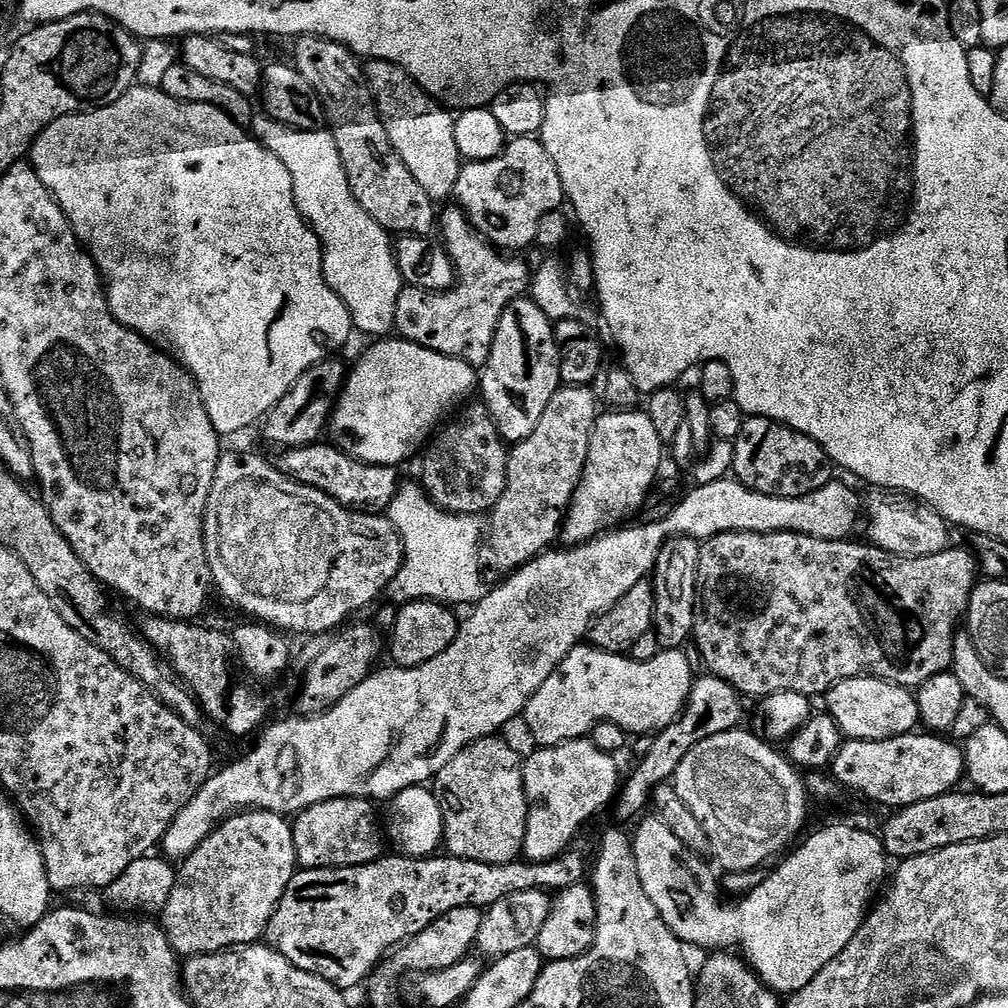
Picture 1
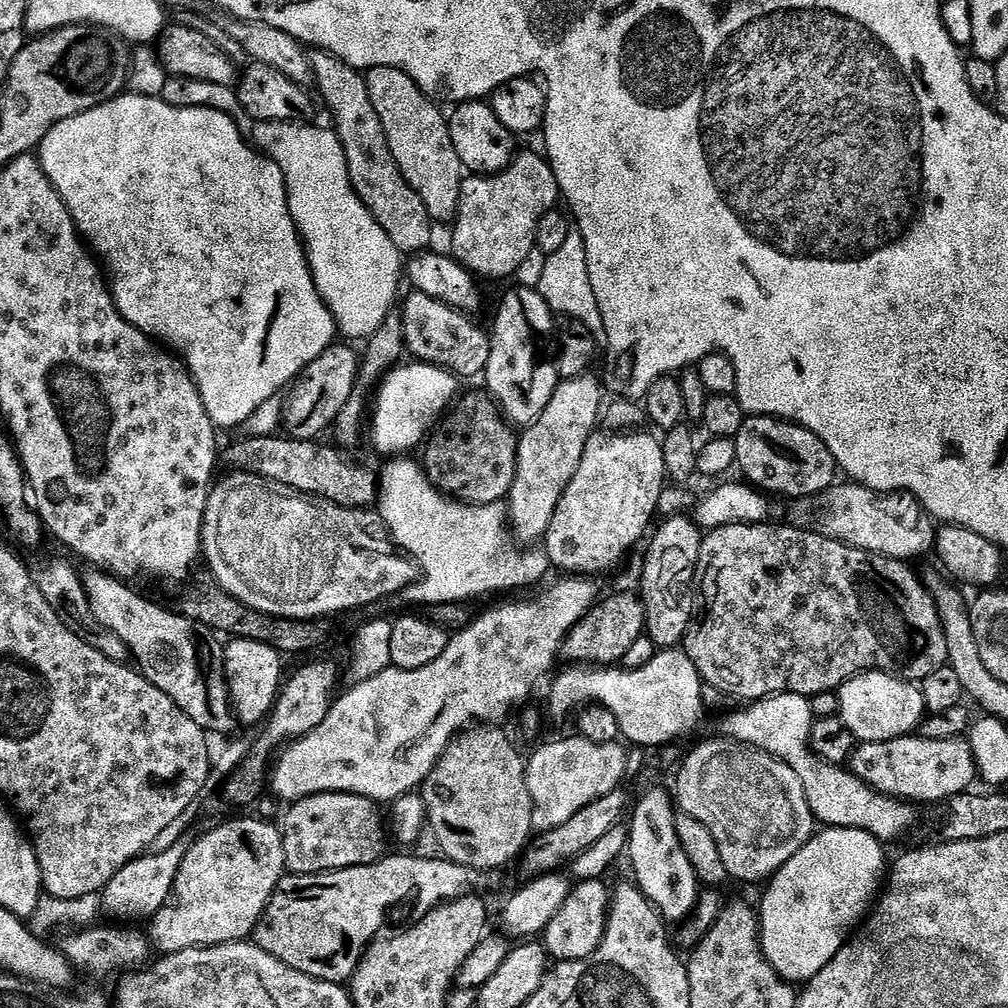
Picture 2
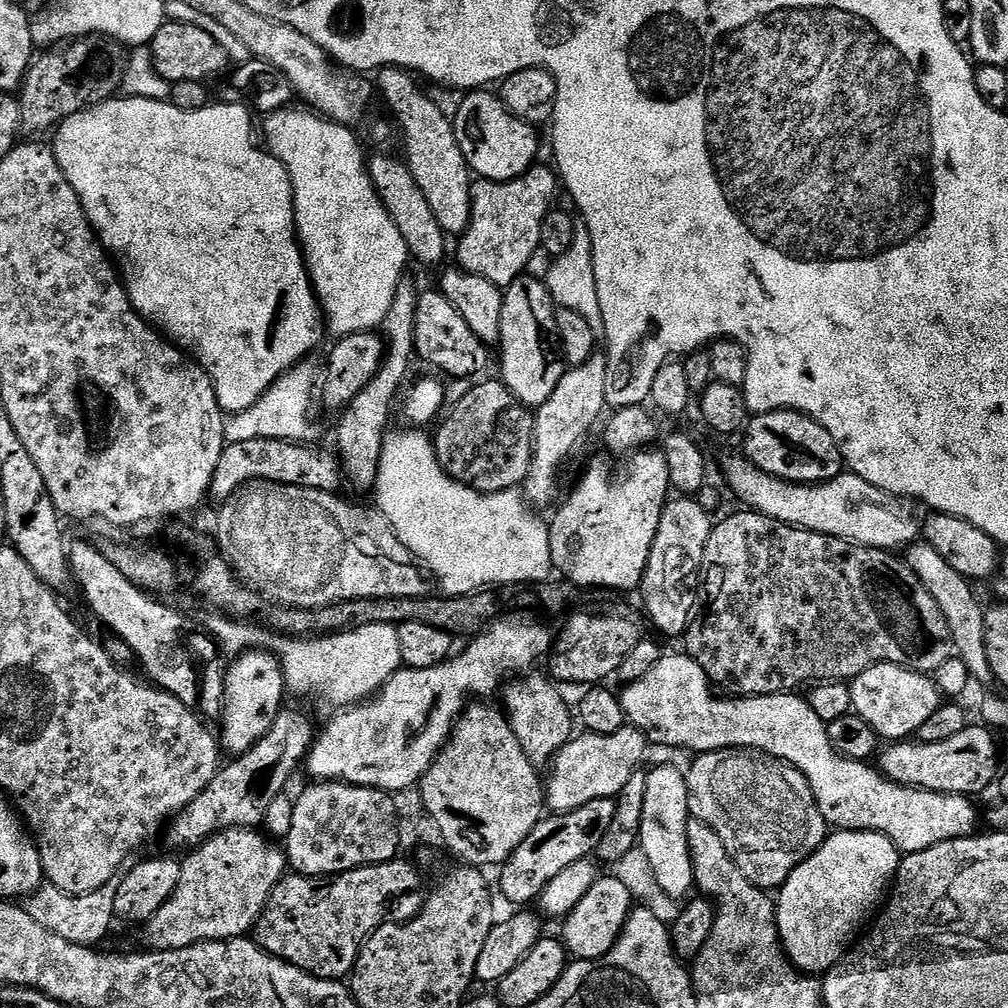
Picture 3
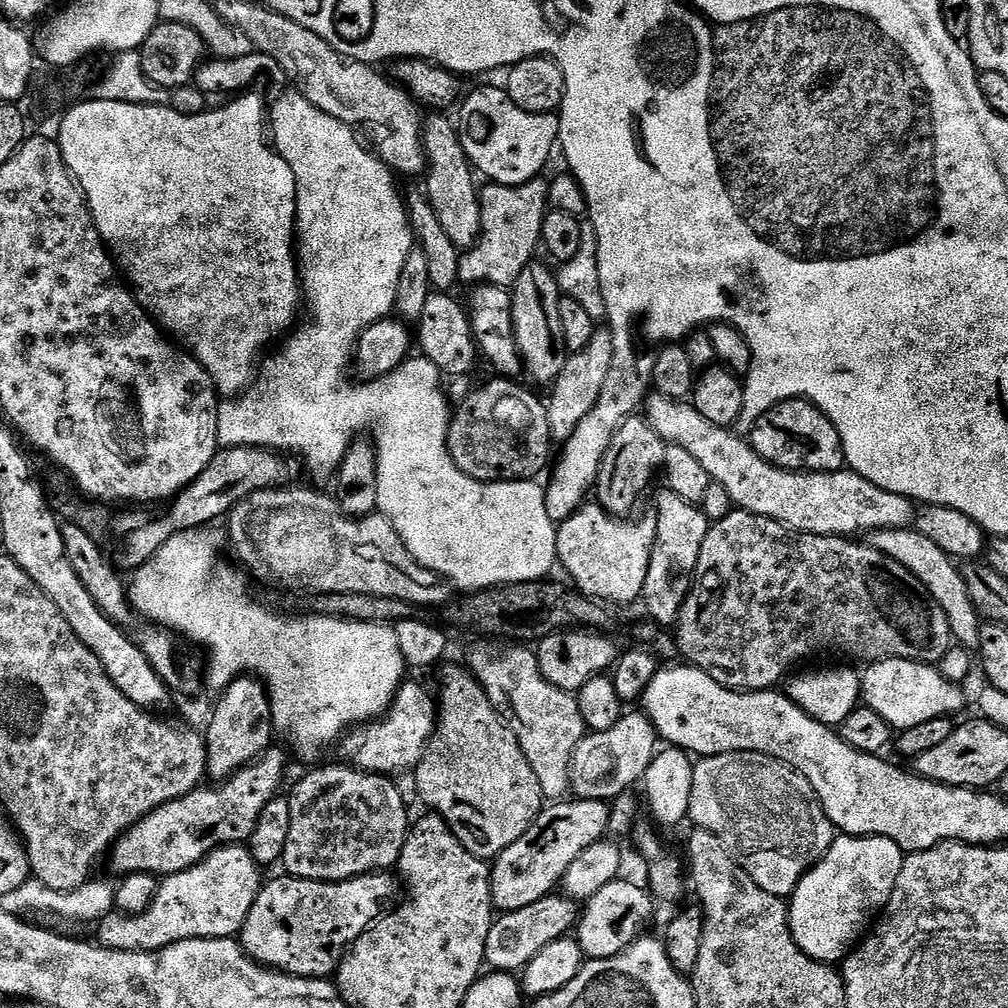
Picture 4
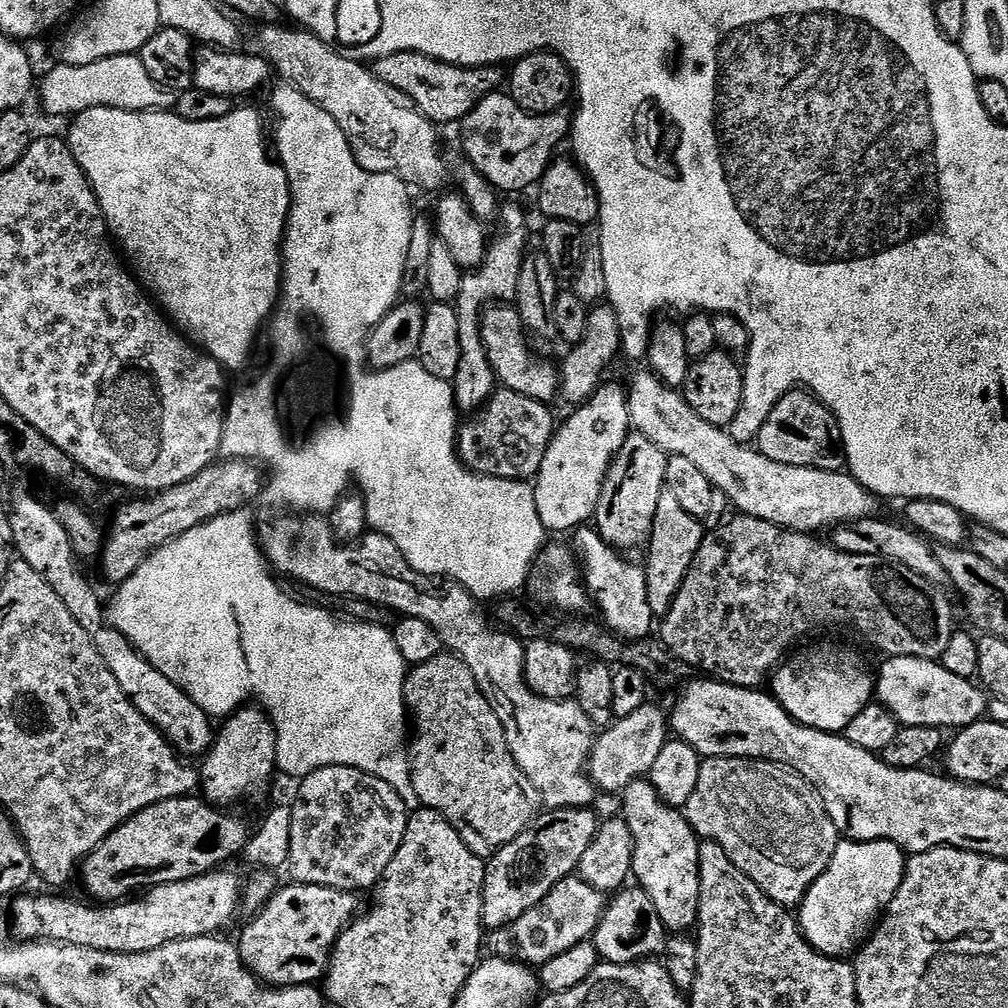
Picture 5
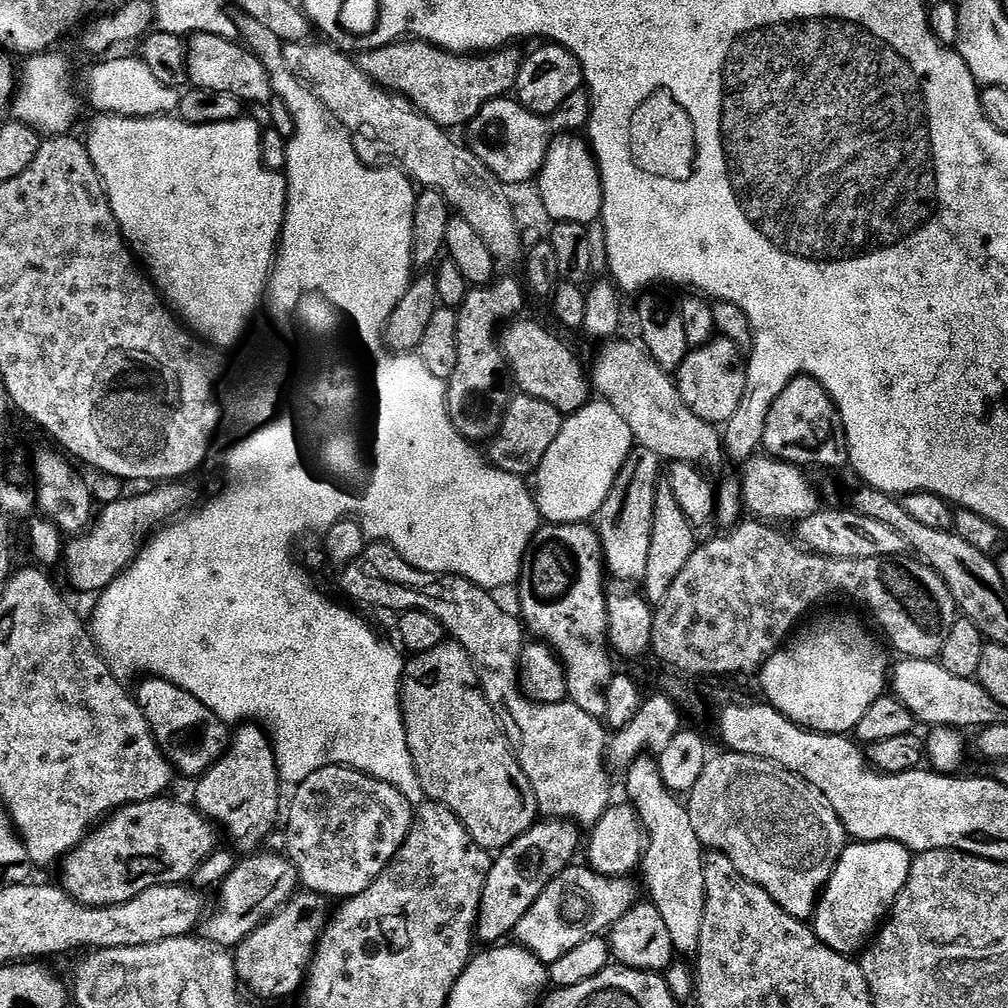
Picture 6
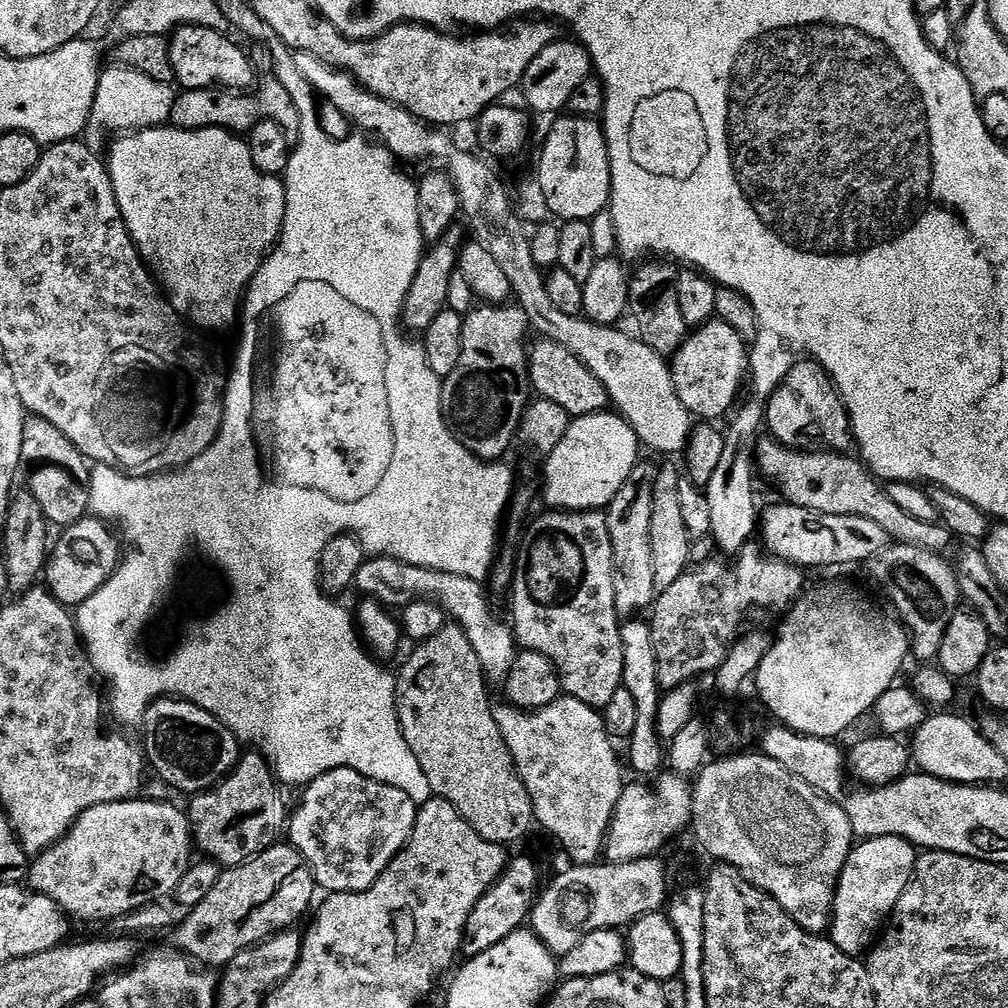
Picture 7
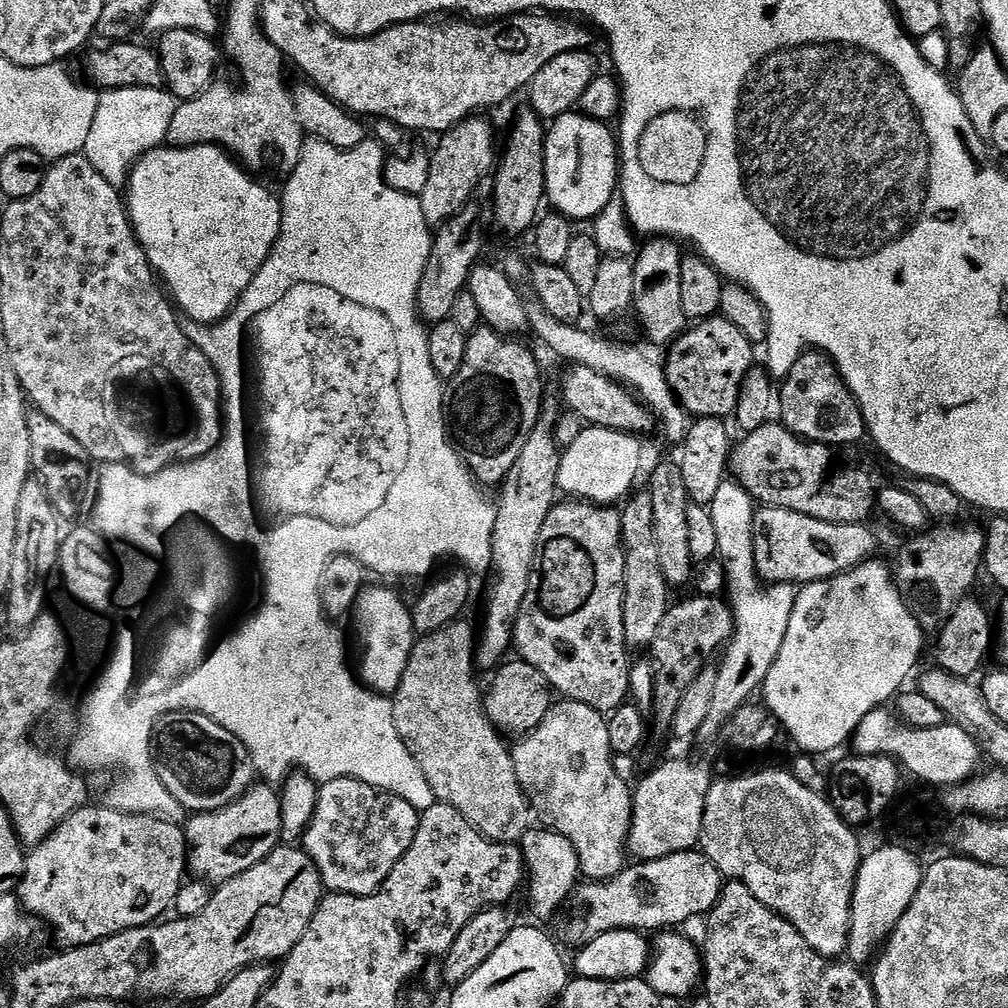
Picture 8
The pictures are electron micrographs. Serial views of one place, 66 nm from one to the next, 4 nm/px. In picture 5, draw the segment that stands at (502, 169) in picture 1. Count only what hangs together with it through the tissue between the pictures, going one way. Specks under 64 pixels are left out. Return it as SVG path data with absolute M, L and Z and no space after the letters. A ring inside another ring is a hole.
M505 203L498 213L500 233L491 237L488 253L476 268L465 271L462 290L458 290L454 307L458 318L458 342L462 346L462 358L458 364L458 374L450 382L456 394L456 406L461 413L475 413L485 407L497 391L498 381L486 358L486 346L480 333L480 318L489 304L512 302L516 299L518 278L522 274L522 262L528 244L528 220L516 204ZM525 247L525 248L524 248Z

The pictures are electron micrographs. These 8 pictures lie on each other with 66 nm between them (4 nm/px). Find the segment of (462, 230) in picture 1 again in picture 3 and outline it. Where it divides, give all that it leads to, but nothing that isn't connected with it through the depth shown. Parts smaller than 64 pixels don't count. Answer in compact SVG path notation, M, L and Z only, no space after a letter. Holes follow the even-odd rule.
M425 291L418 302L414 318L416 356L448 376L478 375L488 364L489 345L481 342L478 334L470 330L466 318L462 318L462 314L458 314L458 310L454 310L454 306L450 306L444 296L432 292Z

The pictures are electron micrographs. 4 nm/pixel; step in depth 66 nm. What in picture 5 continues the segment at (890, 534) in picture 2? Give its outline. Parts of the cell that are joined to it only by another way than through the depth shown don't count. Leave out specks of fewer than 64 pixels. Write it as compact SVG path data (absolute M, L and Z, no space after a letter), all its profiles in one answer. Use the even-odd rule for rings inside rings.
M641 370L626 388L628 394L628 423L639 435L654 442L669 456L681 455L687 461L710 478L713 489L721 497L724 496L736 507L737 513L762 518L780 528L787 528L790 532L819 533L819 528L835 529L841 524L850 524L854 520L866 520L877 515L877 497L866 491L857 480L847 471L831 472L818 470L806 466L786 466L782 462L774 462L763 456L755 447L734 442L731 431L714 426L698 414L684 401L683 395L675 388L666 388L653 372Z

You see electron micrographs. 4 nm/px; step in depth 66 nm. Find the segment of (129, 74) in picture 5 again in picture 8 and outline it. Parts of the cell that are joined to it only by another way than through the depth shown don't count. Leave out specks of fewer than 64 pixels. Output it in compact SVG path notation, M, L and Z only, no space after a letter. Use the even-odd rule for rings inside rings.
M121 86L101 91L83 155L111 184L123 185L129 179L133 164L165 141L163 138L169 135L177 107L177 97L160 86Z

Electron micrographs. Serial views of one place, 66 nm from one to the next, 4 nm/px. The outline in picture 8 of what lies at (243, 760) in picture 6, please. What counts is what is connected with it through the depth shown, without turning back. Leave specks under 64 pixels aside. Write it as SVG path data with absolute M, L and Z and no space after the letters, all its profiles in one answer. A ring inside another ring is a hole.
M256 784L249 792L241 791L235 798L221 803L207 812L189 815L188 824L183 825L184 837L188 839L187 867L208 880L223 882L229 876L250 870L259 860L264 859L281 843L283 833L281 793L268 784Z

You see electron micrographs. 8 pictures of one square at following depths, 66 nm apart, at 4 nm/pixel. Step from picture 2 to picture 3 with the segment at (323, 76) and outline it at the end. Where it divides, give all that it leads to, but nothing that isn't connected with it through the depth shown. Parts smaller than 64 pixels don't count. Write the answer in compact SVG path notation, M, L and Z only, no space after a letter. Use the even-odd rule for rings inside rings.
M376 156L367 161L368 177L386 206L394 226L402 230L402 238L408 247L409 257L413 261L421 260L424 264L436 264L444 256L444 240L446 233L438 226L438 218L434 218L434 210L430 210L430 202L426 202L426 194L418 190L407 164L392 156Z

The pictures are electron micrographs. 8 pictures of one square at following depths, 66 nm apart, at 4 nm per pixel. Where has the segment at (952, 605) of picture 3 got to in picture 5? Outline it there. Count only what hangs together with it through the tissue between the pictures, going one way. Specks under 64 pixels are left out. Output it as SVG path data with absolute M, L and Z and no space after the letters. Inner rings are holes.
M881 518L854 520L850 524L841 524L831 533L831 543L846 554L862 554L863 556L879 556L901 568L908 568L914 574L926 578L932 584L944 586L948 584L946 570L942 570L942 562L938 562L936 548L925 540L918 532L903 523L891 524Z

